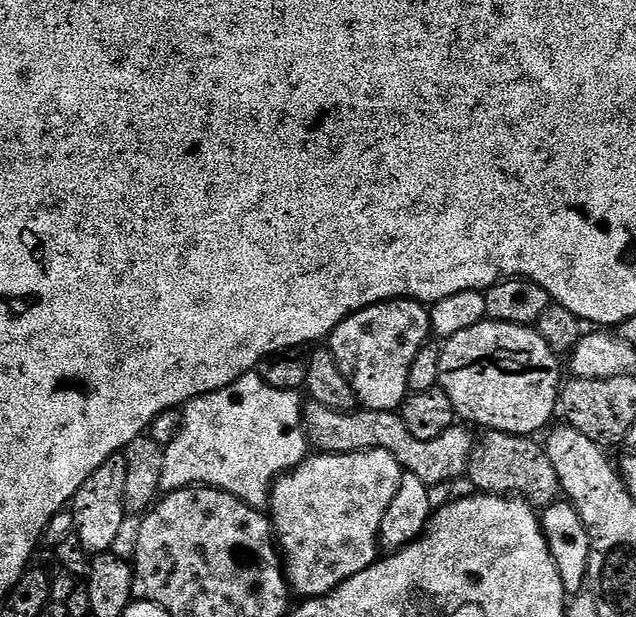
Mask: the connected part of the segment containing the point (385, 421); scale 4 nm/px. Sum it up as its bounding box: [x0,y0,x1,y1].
[303,402,474,486]

